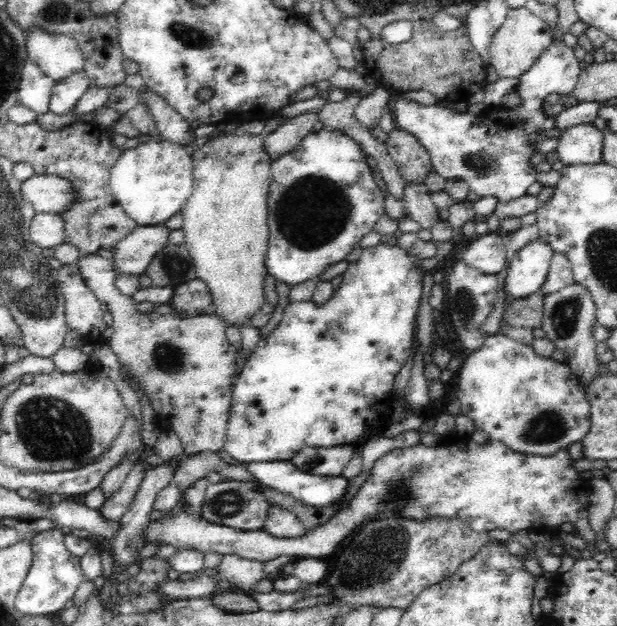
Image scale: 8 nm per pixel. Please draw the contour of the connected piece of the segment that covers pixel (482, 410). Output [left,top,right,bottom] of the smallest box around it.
[455,333,591,456]

